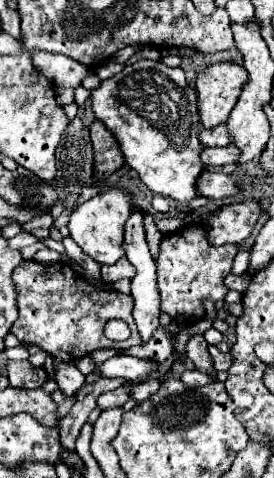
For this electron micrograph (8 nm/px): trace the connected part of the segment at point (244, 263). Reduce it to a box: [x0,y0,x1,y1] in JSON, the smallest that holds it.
[231,249,251,274]

